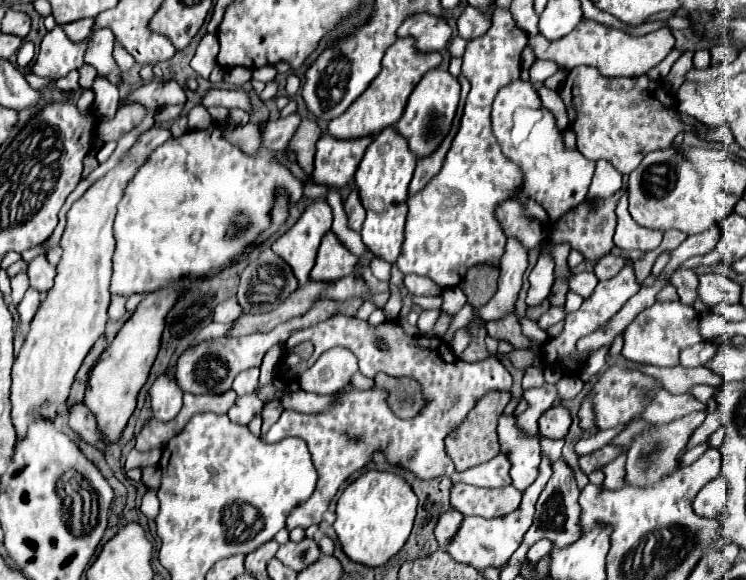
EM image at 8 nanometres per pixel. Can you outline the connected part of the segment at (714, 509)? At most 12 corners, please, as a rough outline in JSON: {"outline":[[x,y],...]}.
{"outline":[[727,476],[703,486],[693,500],[701,518],[727,512]]}

